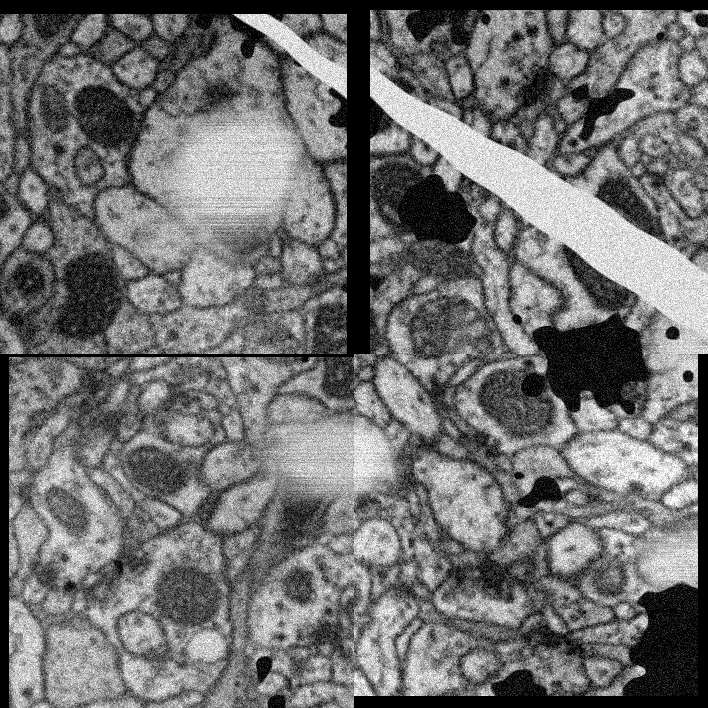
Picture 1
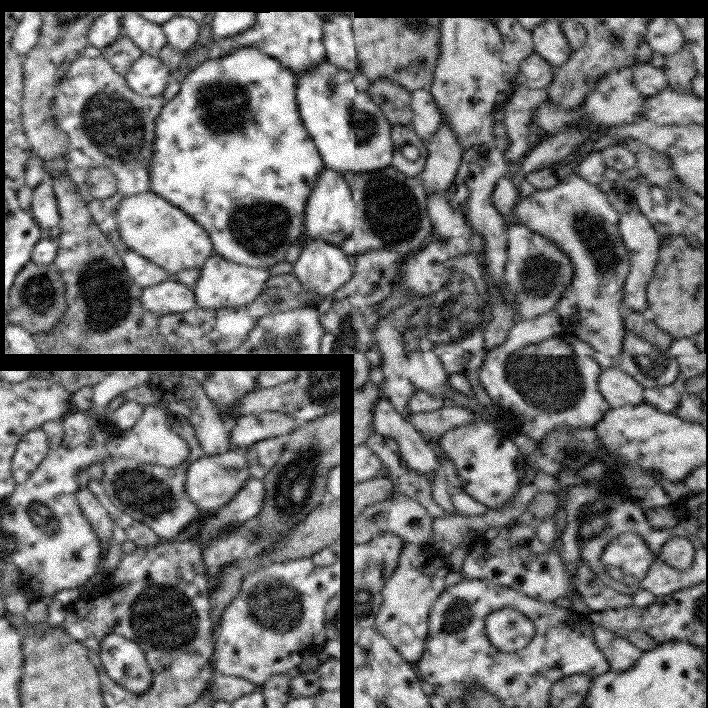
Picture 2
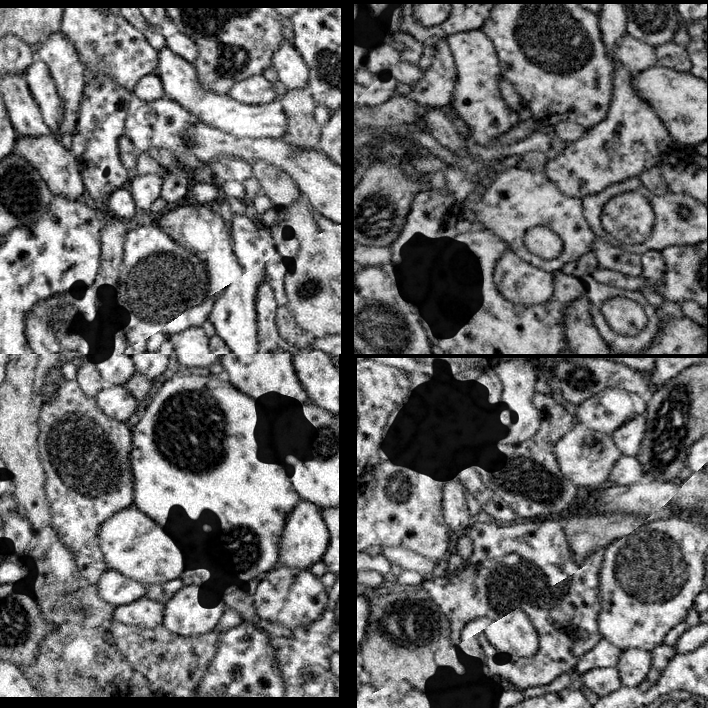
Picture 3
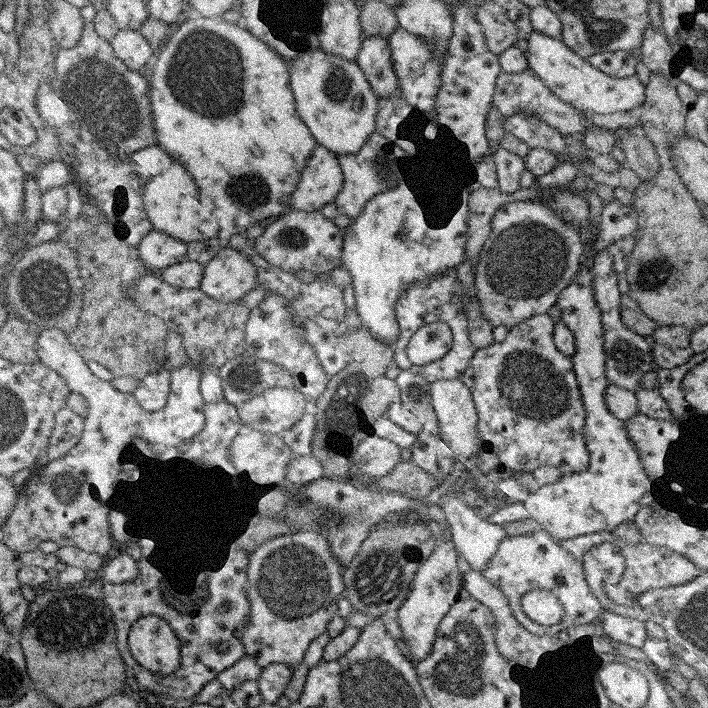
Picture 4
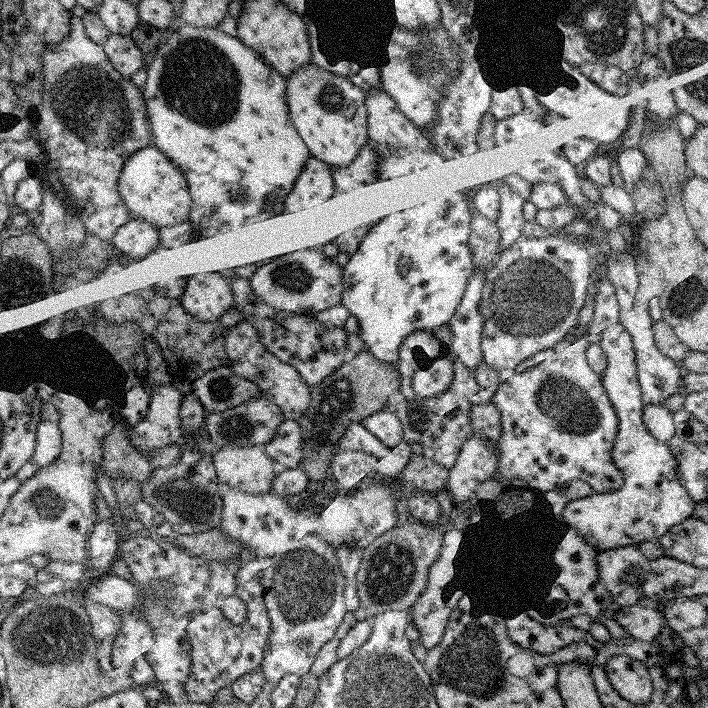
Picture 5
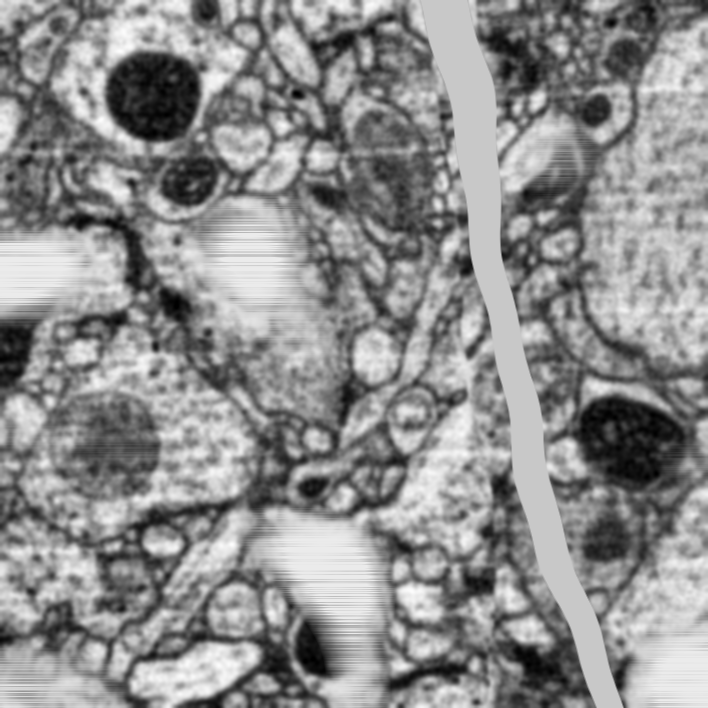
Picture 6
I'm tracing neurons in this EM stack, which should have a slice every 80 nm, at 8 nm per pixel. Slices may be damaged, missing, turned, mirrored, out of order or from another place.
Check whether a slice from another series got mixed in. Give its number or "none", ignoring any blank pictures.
6

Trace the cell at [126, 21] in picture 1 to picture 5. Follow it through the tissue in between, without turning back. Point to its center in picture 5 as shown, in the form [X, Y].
[120, 16]

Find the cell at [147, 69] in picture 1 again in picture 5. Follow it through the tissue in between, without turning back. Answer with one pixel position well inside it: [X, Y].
[126, 57]

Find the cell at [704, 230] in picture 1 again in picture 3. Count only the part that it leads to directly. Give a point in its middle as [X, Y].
[253, 245]

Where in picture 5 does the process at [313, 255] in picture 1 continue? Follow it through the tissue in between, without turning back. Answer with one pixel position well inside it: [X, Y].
[305, 281]

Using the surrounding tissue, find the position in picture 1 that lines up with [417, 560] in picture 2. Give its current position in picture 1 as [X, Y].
[391, 589]

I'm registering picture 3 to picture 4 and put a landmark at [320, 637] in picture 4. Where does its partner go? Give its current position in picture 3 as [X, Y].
[676, 623]

